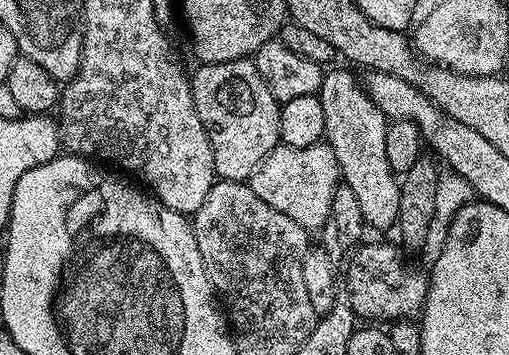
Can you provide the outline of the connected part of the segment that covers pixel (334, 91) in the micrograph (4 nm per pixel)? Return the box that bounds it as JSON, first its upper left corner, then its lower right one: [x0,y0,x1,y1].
[320,68,401,229]

